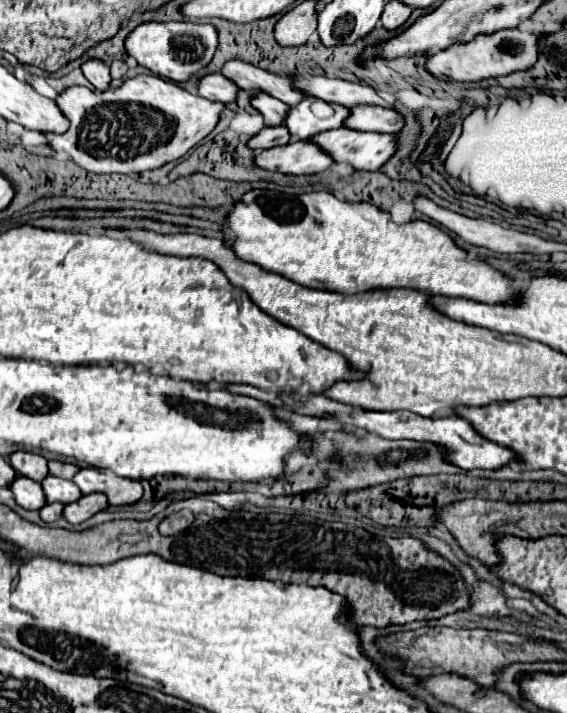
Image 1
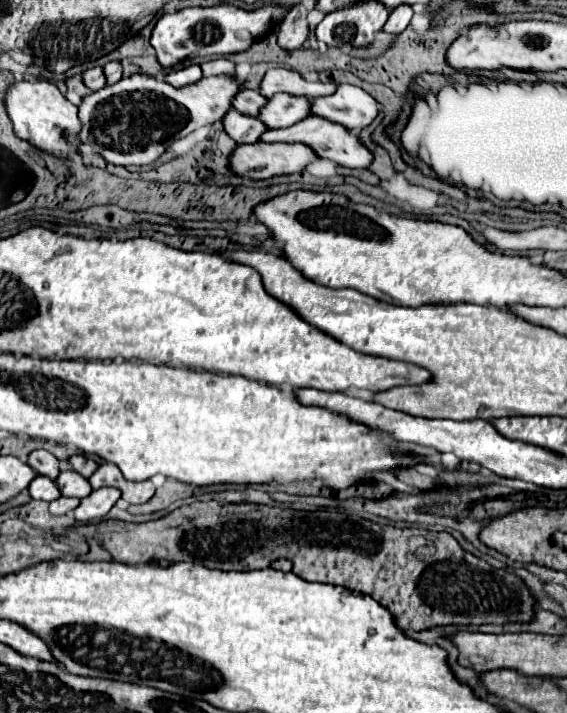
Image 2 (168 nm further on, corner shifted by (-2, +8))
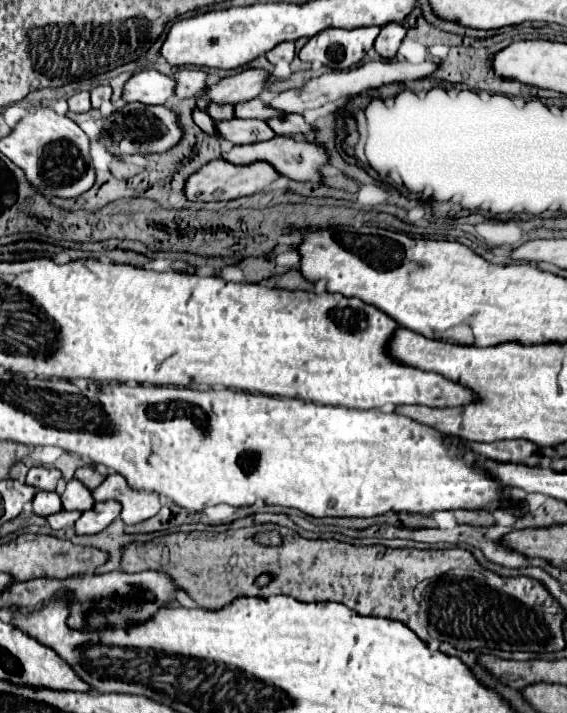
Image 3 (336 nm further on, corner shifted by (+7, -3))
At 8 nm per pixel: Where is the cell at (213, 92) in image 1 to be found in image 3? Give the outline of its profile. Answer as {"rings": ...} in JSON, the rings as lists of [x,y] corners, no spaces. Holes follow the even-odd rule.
{"rings":[[[143,70],[125,84],[123,98],[127,102],[165,104],[167,98],[171,98],[173,94],[175,94],[173,78],[169,78],[157,70]]]}

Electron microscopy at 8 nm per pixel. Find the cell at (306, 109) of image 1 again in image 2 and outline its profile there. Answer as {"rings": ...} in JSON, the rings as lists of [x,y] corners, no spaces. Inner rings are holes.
{"rings":[[[280,93],[268,99],[260,109],[258,119],[264,121],[266,129],[282,129],[308,117],[308,103],[310,99],[306,97],[284,97],[284,93]]]}

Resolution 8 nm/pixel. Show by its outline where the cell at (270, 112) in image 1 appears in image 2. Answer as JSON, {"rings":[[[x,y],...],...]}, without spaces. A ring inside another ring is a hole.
{"rings":[[[242,89],[234,99],[232,99],[232,107],[244,115],[256,117],[256,113],[260,111],[260,105],[264,105],[264,97],[260,97],[258,91],[252,89]]]}

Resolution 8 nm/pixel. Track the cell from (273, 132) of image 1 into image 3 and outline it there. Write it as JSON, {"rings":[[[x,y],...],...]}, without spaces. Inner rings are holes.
{"rings":[[[195,108],[195,110],[193,110],[193,120],[195,120],[195,124],[197,124],[203,132],[207,132],[207,134],[211,134],[211,136],[217,138],[217,132],[215,132],[215,120],[211,120],[211,116],[207,116],[205,110]]]}

